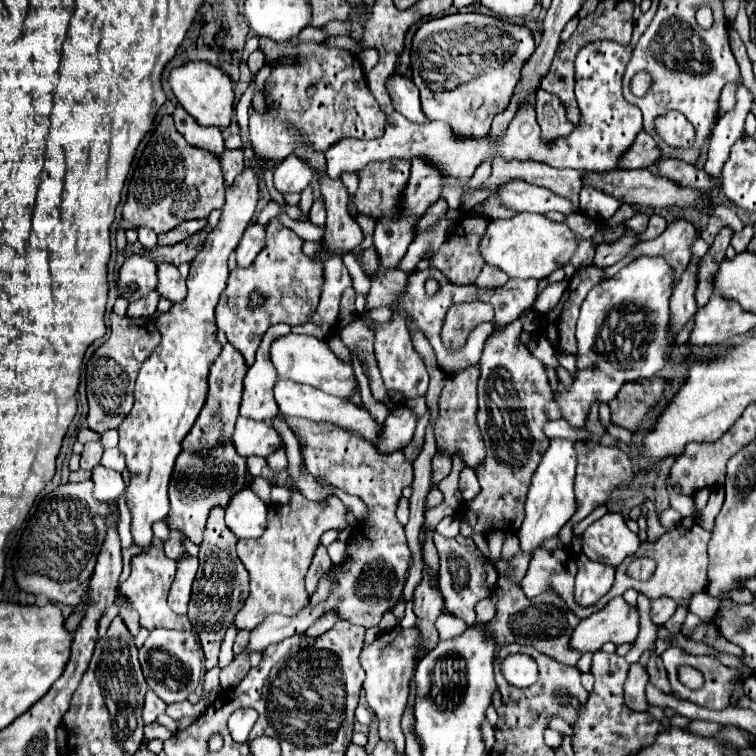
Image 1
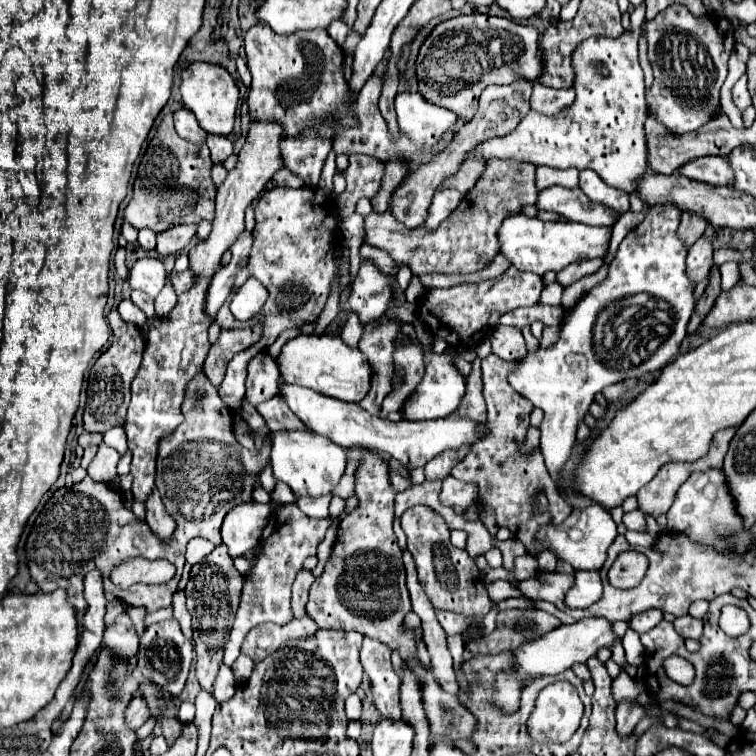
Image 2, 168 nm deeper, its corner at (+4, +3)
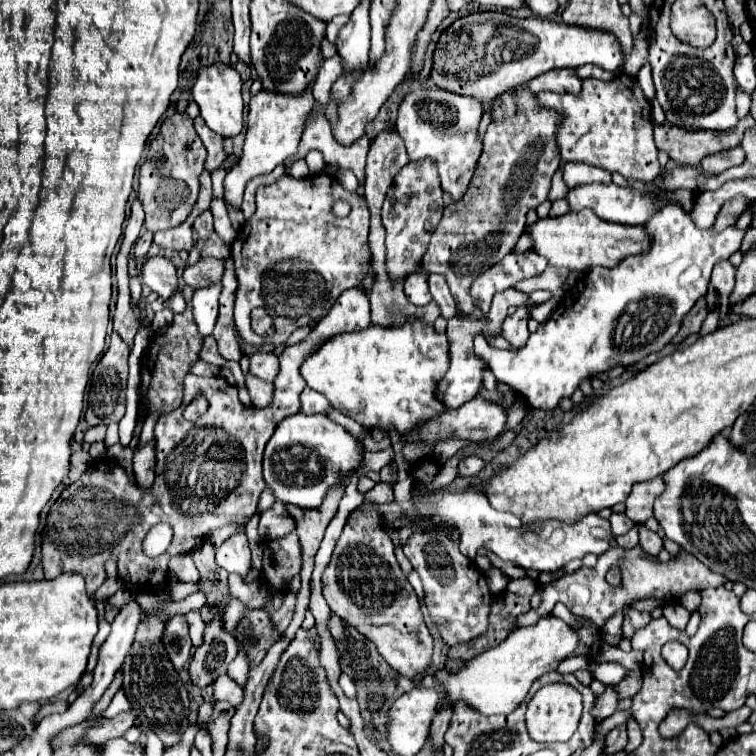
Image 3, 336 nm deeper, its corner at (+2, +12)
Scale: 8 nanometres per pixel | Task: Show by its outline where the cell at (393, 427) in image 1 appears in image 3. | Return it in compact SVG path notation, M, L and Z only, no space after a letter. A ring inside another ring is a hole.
M454 316L454 318L448 320L446 336L448 336L448 346L450 346L450 368L448 368L446 376L444 376L444 382L442 382L444 386L440 384L440 388L438 388L438 396L444 402L444 406L448 406L448 408L462 406L464 402L472 400L478 394L478 390L480 390L484 362L474 356L472 340L474 340L476 334L482 334L484 328L488 328L488 320L486 318L480 318L480 320L460 320L458 316Z

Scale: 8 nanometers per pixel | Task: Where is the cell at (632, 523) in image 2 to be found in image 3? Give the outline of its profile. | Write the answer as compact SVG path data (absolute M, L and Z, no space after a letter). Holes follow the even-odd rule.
M636 524L636 528L638 528L638 536L640 536L640 546L648 552L648 554L652 554L652 556L658 556L658 552L660 552L660 548L662 548L662 538L656 534L656 532L652 532L650 528L646 528L646 524Z

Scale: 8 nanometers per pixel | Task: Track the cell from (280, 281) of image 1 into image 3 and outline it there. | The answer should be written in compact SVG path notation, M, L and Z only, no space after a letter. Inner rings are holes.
M318 174L318 176L308 176L308 178L304 178L304 180L294 180L294 178L290 178L290 176L282 176L282 178L280 178L278 182L274 182L272 186L260 186L258 192L256 192L256 212L254 212L254 216L252 216L250 220L246 220L246 224L242 226L238 238L236 238L234 244L232 244L232 252L230 252L230 256L232 256L232 260L234 260L234 266L236 266L236 280L238 280L236 300L234 300L234 322L236 322L236 328L238 328L240 336L242 336L242 340L248 342L248 344L264 344L264 342L270 342L272 346L280 346L280 344L286 342L286 338L288 338L296 328L306 326L306 324L308 324L308 326L314 326L322 316L326 316L326 314L328 314L328 308L332 308L332 304L336 302L336 298L338 298L344 290L358 286L360 280L364 278L364 272L368 272L368 260L370 260L368 222L370 222L370 212L368 212L366 200L360 198L356 192L344 190L334 176L330 178L328 174ZM338 200L344 200L344 202L348 202L348 204L352 206L352 212L350 212L346 218L338 218L338 216L334 216L334 212L332 212L332 204L338 202ZM258 306L266 308L268 314L274 318L276 330L274 330L274 334L272 334L270 338L260 338L260 336L256 336L256 334L250 330L250 312L252 312L254 308L258 308Z

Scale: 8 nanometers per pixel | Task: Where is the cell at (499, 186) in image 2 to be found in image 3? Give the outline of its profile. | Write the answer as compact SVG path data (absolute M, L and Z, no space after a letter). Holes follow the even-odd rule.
M516 88L516 94L518 112L508 120L492 122L488 126L472 184L462 200L444 208L444 216L436 232L432 232L428 252L422 260L426 272L436 272L428 276L428 284L444 318L456 316L456 308L460 318L482 318L482 312L472 304L468 294L472 280L512 252L526 228L526 212L548 198L552 174L560 166L560 152L554 138L560 116L538 108L534 94L528 88Z

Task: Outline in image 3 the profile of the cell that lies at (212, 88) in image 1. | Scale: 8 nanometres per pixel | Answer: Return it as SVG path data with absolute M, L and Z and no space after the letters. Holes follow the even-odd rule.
M216 62L212 66L202 66L198 70L196 82L192 86L194 102L200 106L200 116L204 118L208 128L214 130L216 134L224 136L224 138L236 136L242 130L244 104L242 104L242 94L240 92L242 92L242 78L232 66Z

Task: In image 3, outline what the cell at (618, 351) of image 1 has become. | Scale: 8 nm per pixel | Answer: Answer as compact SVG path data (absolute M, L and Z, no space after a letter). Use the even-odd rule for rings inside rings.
M660 200L658 210L656 210L656 212L652 214L652 218L644 224L644 228L646 228L646 232L650 234L650 250L648 250L648 252L642 252L642 254L628 256L628 258L624 258L624 260L622 260L618 266L614 266L614 268L592 268L576 286L572 286L572 288L564 294L564 298L560 300L560 304L556 306L556 310L552 312L552 316L550 316L544 324L540 324L538 330L536 330L534 334L530 334L530 338L528 338L528 342L526 342L524 348L520 348L520 350L496 350L496 348L492 348L492 346L486 344L486 340L484 340L482 334L478 334L478 336L474 338L474 352L476 352L476 356L480 356L480 358L492 368L496 380L506 382L506 384L510 384L514 390L518 390L520 394L524 394L524 396L528 398L528 402L530 402L532 408L538 408L538 410L554 410L554 408L560 406L560 400L562 400L562 398L570 398L570 394L574 394L574 390L580 386L582 380L594 378L594 376L602 374L602 372L606 372L606 370L610 370L610 368L614 368L614 366L624 366L624 368L634 366L636 362L644 360L646 356L650 356L650 354L654 354L654 352L660 352L660 350L662 350L666 344L670 344L672 338L678 334L680 324L682 324L682 318L690 312L690 308L696 304L696 300L698 300L700 296L706 294L706 290L708 290L708 280L710 280L710 272L712 272L714 264L716 264L720 258L722 258L722 260L724 260L724 258L730 258L730 256L740 248L742 236L744 236L744 230L736 230L734 226L726 228L726 230L720 232L720 234L716 234L716 232L712 232L712 230L698 230L698 228L694 226L690 214L686 214L686 212L680 208L680 204L674 204L674 202L670 202L670 200Z

